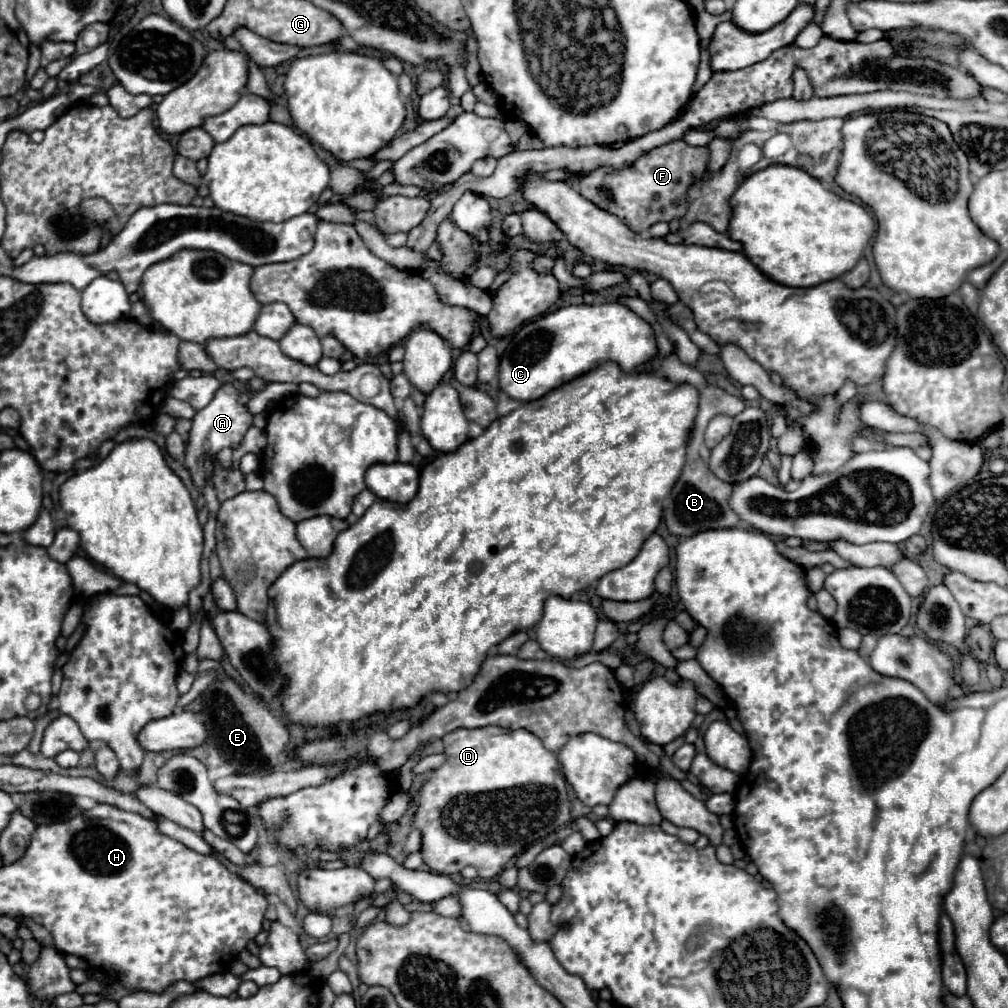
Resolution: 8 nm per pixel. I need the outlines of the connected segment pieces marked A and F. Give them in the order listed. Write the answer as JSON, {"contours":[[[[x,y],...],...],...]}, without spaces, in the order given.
{"contours":[[[[224,383],[214,399],[210,401],[208,407],[200,409],[194,419],[192,419],[192,429],[190,429],[190,443],[186,445],[186,459],[184,465],[190,469],[194,483],[198,487],[204,487],[204,469],[202,469],[202,459],[206,455],[216,457],[220,449],[224,447],[238,447],[244,433],[252,425],[252,415],[246,411],[244,405],[238,403],[238,391],[232,383]]],[[[672,141],[646,153],[628,169],[618,171],[612,167],[600,167],[588,173],[580,181],[578,191],[584,199],[616,215],[634,233],[642,233],[658,221],[672,221],[674,217],[682,217],[688,207],[686,191],[692,183],[704,177],[706,169],[708,169],[708,147],[690,147],[686,141]]]]}

